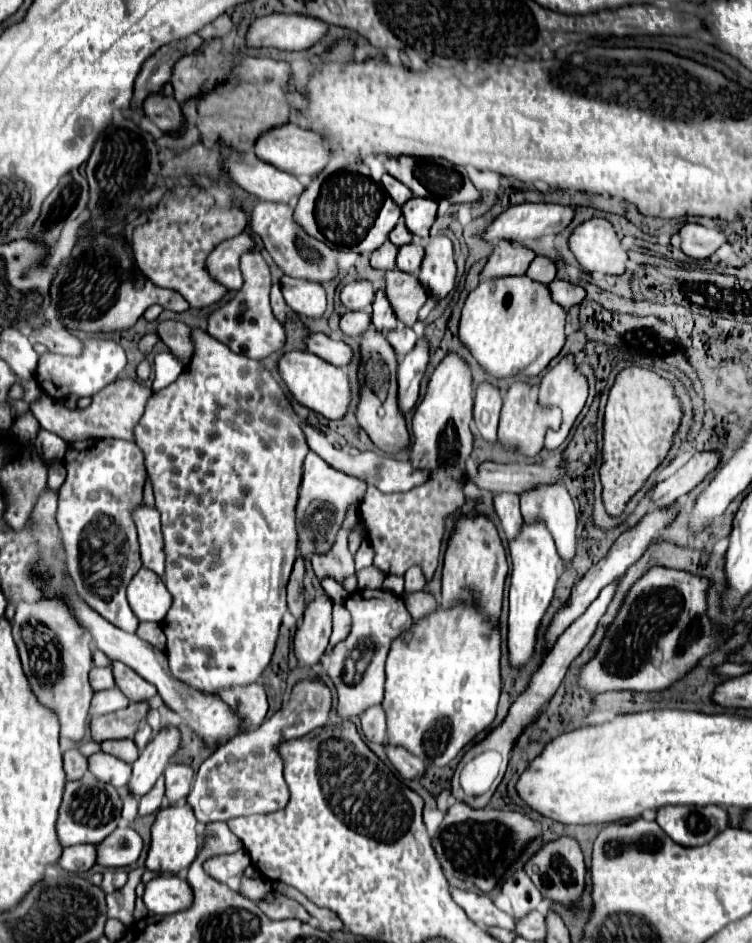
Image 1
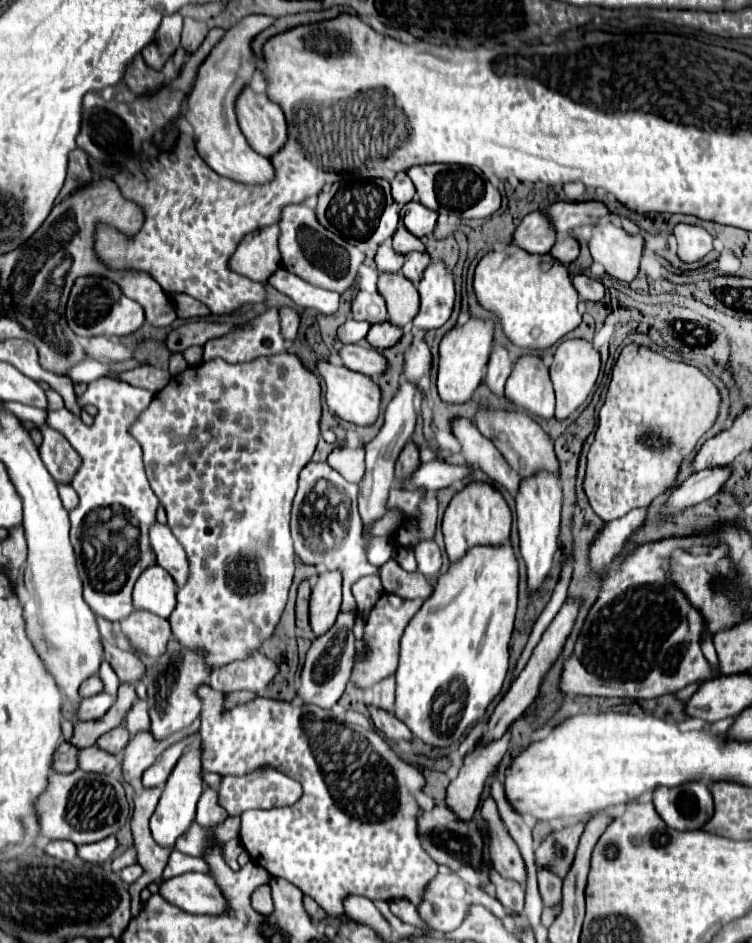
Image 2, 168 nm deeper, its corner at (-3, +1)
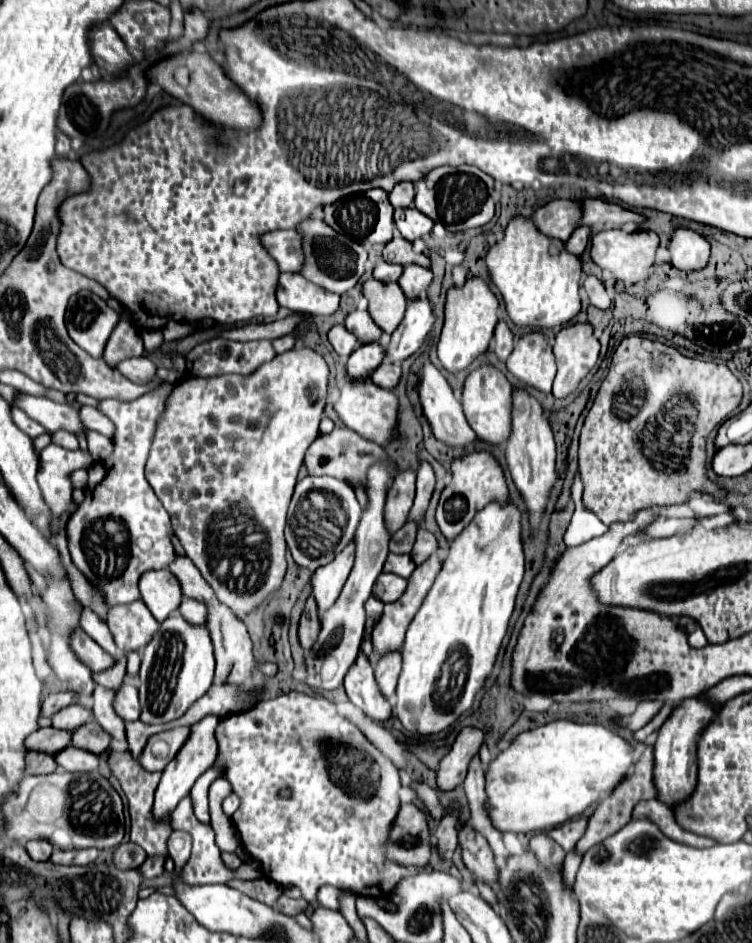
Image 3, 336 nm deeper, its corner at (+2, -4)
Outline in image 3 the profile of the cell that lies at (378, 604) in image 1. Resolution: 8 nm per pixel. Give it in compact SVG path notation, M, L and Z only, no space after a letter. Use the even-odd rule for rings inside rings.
M433 554L427 562L423 562L421 566L415 568L415 572L413 572L411 578L409 578L409 586L407 586L405 594L403 594L397 602L385 604L383 614L381 614L379 622L375 624L375 630L373 630L373 634L371 634L371 638L373 638L373 652L371 652L371 656L367 656L369 662L371 662L371 666L377 666L379 658L381 658L383 654L397 652L397 650L401 648L403 638L405 638L405 630L407 630L409 622L413 620L413 616L417 614L417 610L421 608L421 604L423 604L423 600L425 600L425 596L427 596L427 592L429 592L429 588L433 586L433 580L435 580L435 576L437 576L439 570L441 570L441 560L439 560L437 554Z

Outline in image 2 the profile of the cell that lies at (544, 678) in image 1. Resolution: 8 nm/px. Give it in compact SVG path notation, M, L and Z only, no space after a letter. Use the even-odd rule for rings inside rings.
M506 733L502 739L486 747L476 747L474 751L470 751L466 755L464 767L460 769L458 777L450 781L446 805L460 821L472 819L480 803L484 781L492 775L492 771L496 771L500 759L508 749L508 741L510 741L510 733Z

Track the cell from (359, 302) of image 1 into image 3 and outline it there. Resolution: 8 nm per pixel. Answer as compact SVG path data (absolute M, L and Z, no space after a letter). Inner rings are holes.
M353 310L347 318L345 318L345 326L349 332L353 332L361 344L367 342L375 342L381 338L383 330L373 322L373 318L369 316L367 310Z

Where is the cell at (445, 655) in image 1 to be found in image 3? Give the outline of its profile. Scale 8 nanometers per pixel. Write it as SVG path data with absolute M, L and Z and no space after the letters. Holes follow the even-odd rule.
M491 502L491 506L485 506L463 530L463 534L451 542L449 556L445 558L423 606L411 620L401 648L403 670L397 684L395 714L407 732L421 736L439 734L447 730L461 714L471 710L477 692L485 686L485 680L493 672L501 642L509 630L515 596L525 572L523 564L521 514L513 504L499 506Z

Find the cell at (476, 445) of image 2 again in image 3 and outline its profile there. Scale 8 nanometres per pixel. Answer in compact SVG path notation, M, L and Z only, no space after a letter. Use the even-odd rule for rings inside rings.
M423 364L423 368L417 372L419 376L419 384L417 384L417 394L419 394L419 400L421 400L421 406L423 406L423 414L425 418L429 420L429 426L435 434L435 438L439 442L443 442L445 446L449 448L469 448L471 444L479 442L479 438L475 436L475 432L471 430L465 414L463 414L463 408L461 408L461 402L455 400L453 396L453 390L451 386L447 384L447 380L443 378L443 374L431 364Z

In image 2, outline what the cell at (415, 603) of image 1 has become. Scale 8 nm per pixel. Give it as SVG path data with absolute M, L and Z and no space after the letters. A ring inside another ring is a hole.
M394 559L380 567L380 579L386 593L394 593L402 599L428 599L432 595L432 585L420 571L408 573Z

